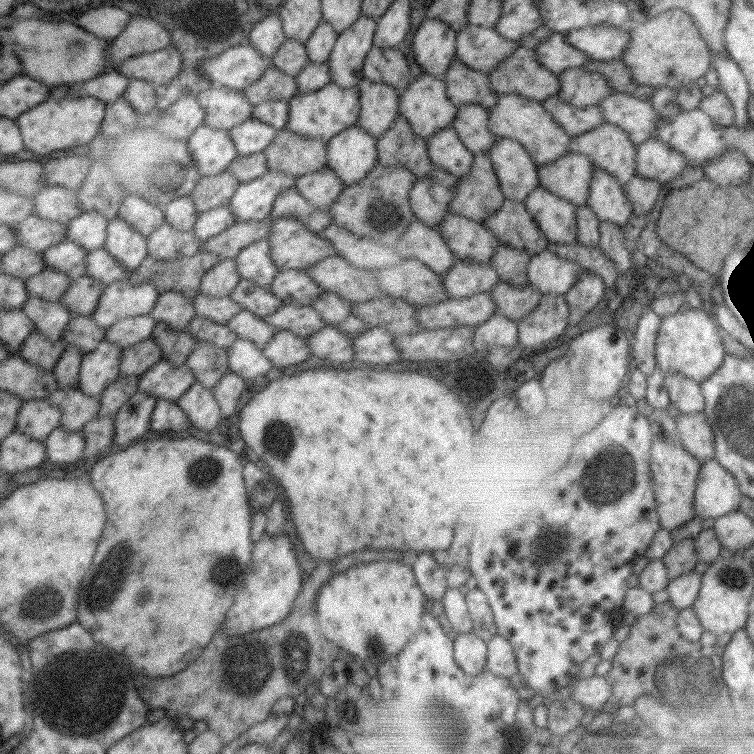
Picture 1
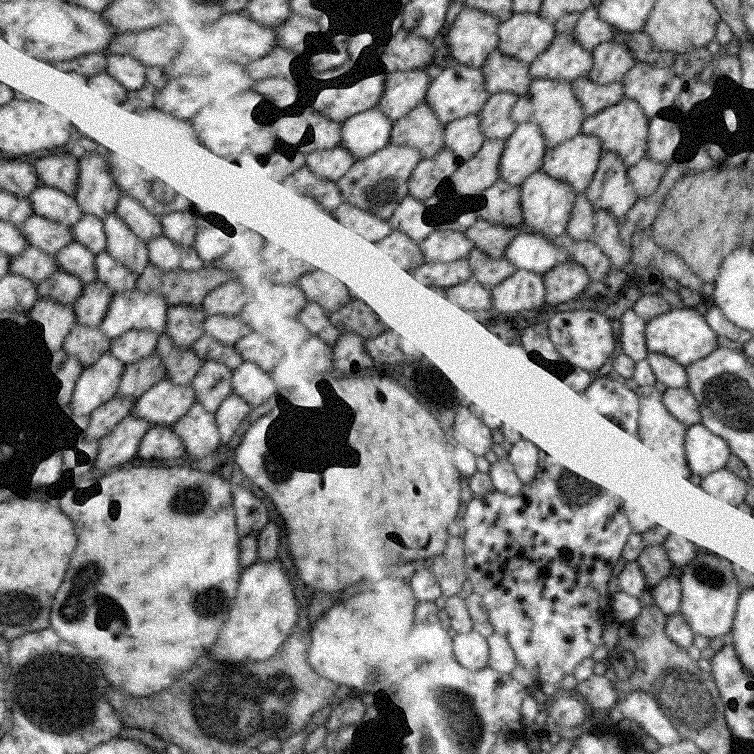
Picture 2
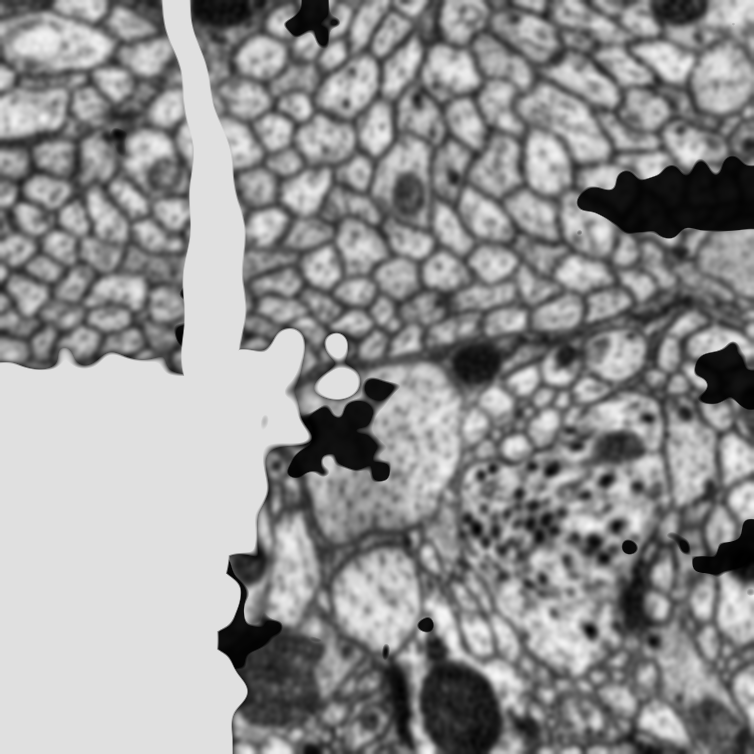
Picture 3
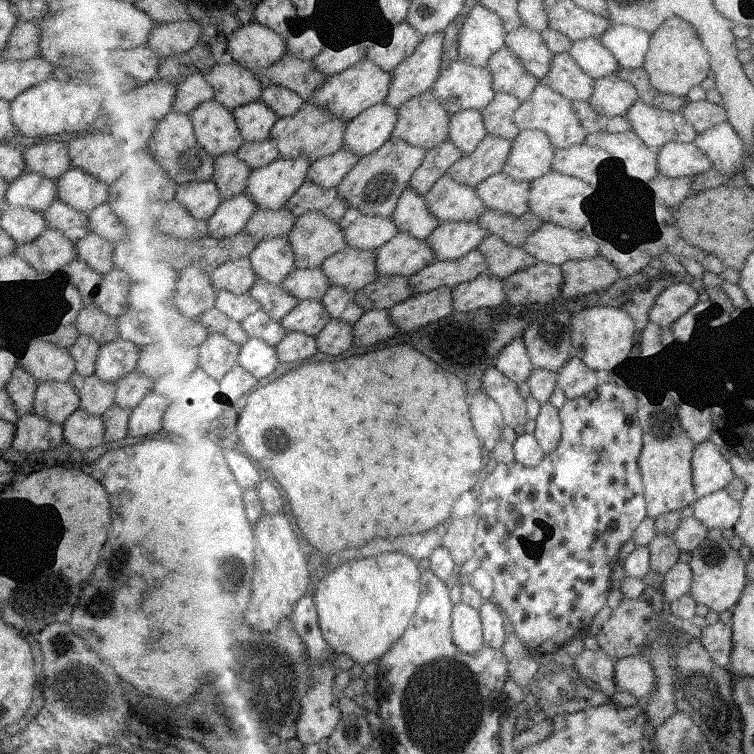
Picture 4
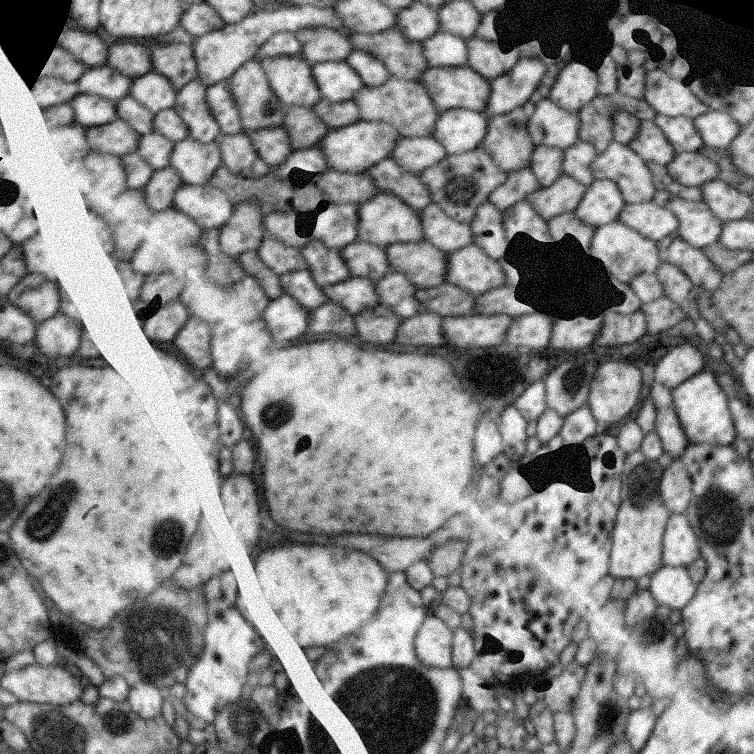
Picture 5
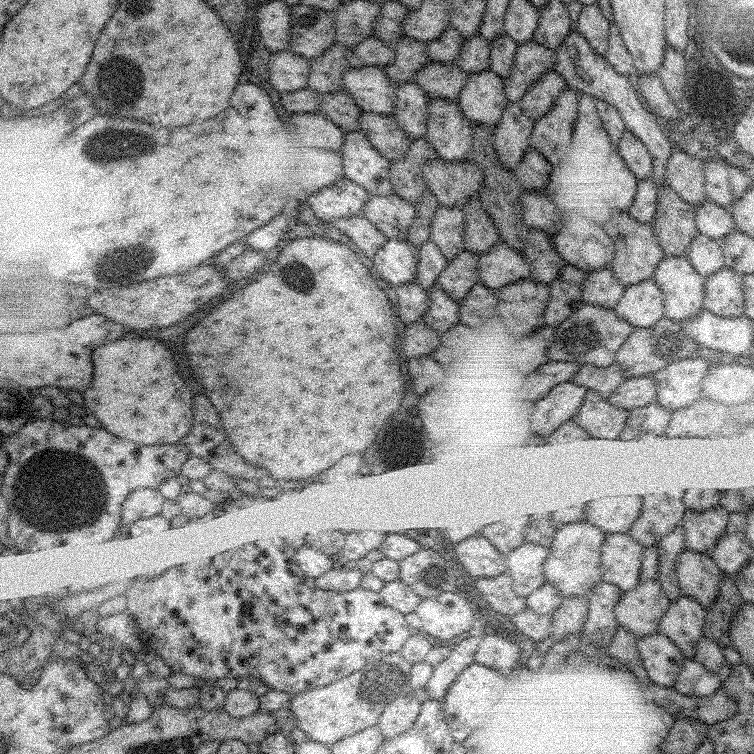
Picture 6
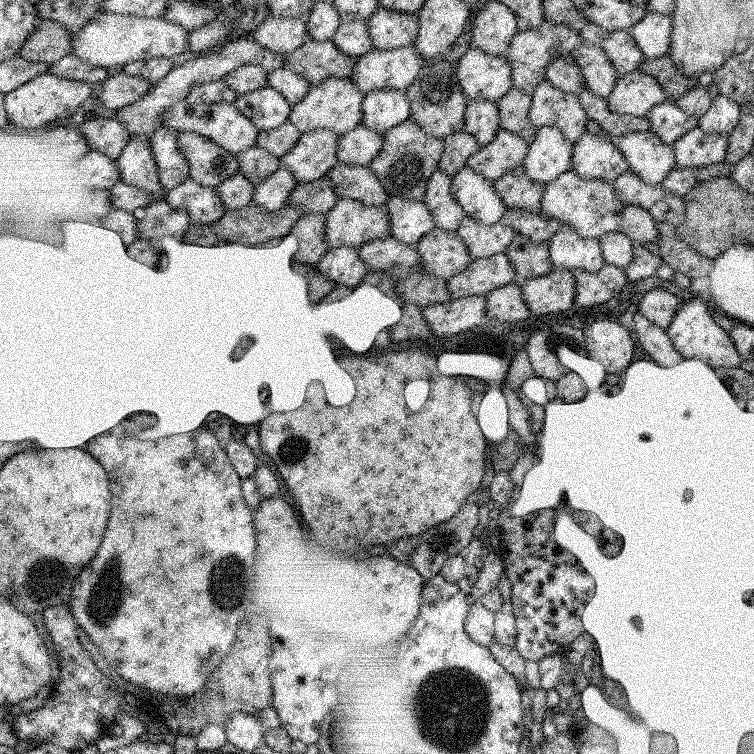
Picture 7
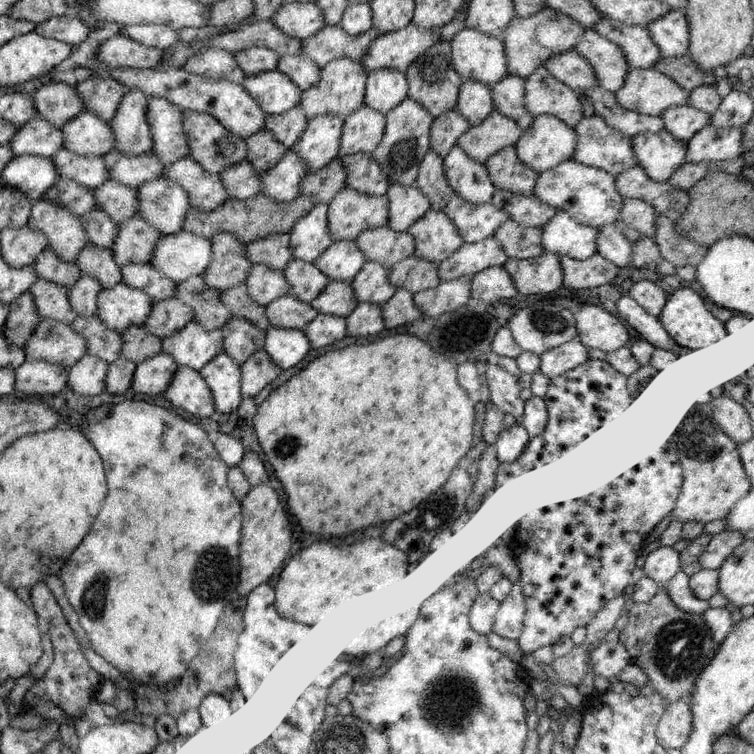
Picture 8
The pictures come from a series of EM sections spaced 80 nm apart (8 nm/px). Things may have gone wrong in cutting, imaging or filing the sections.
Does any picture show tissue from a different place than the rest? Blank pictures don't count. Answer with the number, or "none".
none

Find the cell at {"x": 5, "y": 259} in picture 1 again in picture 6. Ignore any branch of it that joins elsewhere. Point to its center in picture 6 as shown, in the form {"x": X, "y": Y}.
{"x": 468, "y": 10}

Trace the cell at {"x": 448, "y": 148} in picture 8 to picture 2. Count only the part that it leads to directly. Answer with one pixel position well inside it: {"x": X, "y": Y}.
{"x": 432, "y": 173}

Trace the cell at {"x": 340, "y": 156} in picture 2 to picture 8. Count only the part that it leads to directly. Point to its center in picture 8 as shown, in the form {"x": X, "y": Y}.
{"x": 363, "y": 131}

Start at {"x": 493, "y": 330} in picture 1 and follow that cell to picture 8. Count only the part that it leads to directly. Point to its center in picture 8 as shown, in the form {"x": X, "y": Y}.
{"x": 492, "y": 285}

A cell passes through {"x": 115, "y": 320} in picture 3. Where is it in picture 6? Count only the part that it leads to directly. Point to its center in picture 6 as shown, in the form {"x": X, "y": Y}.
{"x": 409, "y": 113}

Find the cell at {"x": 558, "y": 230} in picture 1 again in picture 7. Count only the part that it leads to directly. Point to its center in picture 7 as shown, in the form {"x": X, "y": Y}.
{"x": 593, "y": 208}

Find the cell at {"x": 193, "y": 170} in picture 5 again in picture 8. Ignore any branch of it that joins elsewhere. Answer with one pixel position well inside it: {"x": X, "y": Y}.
{"x": 161, "y": 204}

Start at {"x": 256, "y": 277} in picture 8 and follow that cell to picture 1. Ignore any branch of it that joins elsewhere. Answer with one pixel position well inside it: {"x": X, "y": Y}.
{"x": 222, "y": 310}

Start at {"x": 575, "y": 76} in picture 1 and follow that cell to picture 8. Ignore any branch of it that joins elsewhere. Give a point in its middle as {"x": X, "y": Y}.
{"x": 649, "y": 92}

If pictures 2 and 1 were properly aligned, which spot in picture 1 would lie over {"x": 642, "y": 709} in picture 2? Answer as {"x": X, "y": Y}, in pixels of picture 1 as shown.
{"x": 648, "y": 701}

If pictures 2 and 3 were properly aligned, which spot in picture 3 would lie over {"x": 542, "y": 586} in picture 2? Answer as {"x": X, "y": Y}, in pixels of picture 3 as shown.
{"x": 546, "y": 566}

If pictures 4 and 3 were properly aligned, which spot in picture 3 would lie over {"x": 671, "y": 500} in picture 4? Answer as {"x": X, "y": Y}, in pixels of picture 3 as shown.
{"x": 701, "y": 487}

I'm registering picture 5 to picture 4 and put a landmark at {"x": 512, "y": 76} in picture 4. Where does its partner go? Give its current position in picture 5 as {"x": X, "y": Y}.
{"x": 591, "y": 130}

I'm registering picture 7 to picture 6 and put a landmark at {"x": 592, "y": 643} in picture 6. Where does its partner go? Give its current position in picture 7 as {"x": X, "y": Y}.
{"x": 665, "y": 215}

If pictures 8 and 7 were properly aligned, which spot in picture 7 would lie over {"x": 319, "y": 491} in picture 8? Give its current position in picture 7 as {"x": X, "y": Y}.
{"x": 333, "y": 499}

